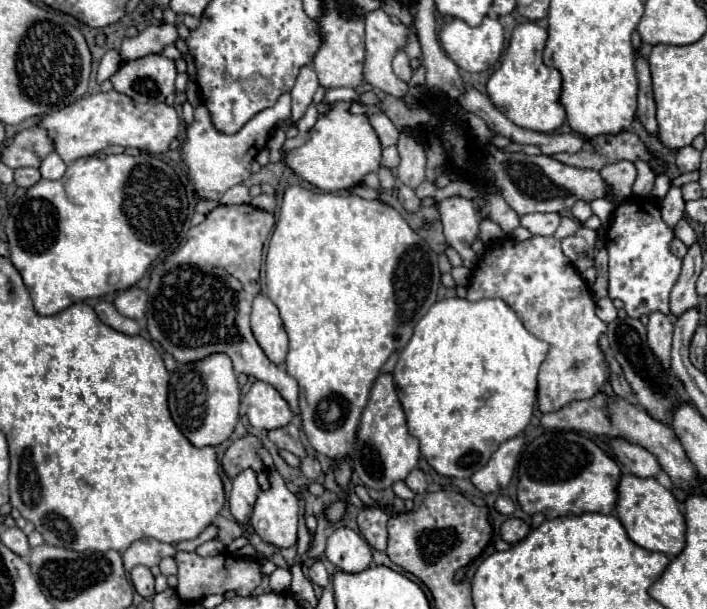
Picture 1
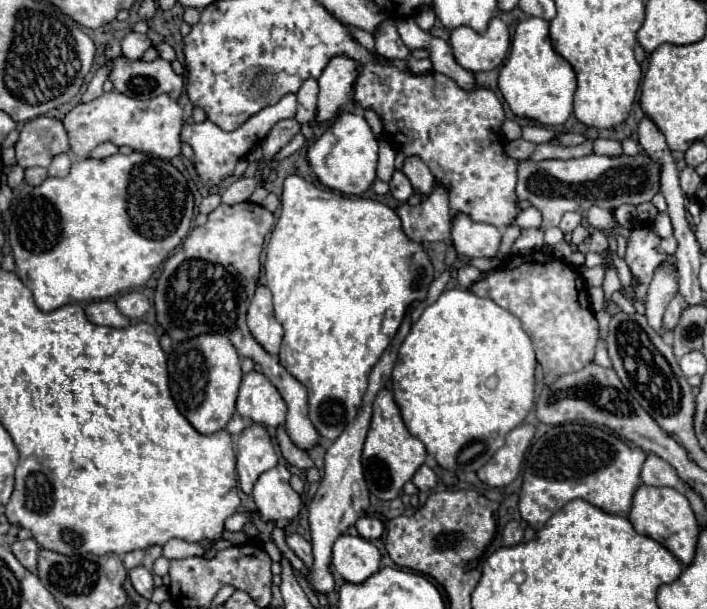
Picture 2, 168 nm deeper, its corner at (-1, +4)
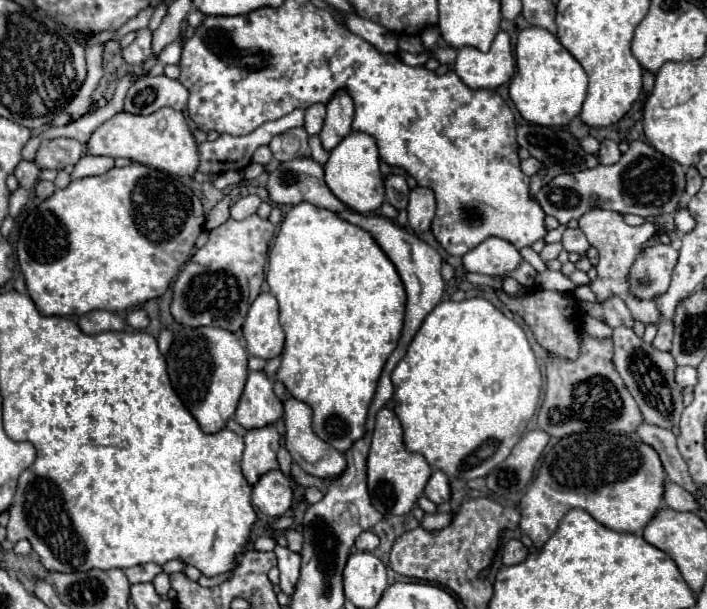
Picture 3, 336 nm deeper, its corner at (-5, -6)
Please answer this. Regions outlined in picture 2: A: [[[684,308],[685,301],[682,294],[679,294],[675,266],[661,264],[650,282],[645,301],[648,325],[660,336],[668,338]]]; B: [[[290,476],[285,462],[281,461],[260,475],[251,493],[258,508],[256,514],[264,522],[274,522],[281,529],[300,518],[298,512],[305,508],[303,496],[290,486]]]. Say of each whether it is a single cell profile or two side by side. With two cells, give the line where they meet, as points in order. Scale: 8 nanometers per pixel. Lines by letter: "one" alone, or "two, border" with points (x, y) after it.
A: two, border (678, 293), (667, 304), (663, 313), (662, 326), (670, 333)
B: one

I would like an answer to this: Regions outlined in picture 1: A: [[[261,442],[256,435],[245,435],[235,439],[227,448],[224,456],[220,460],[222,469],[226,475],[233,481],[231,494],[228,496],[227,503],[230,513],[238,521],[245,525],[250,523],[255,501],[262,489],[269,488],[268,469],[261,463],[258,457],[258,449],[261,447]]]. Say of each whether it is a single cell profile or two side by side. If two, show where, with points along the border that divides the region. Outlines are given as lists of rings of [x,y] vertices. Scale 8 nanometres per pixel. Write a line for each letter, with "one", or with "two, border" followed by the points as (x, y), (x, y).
A: two, border (232, 479), (243, 469), (250, 467), (257, 474), (257, 480), (261, 489)

